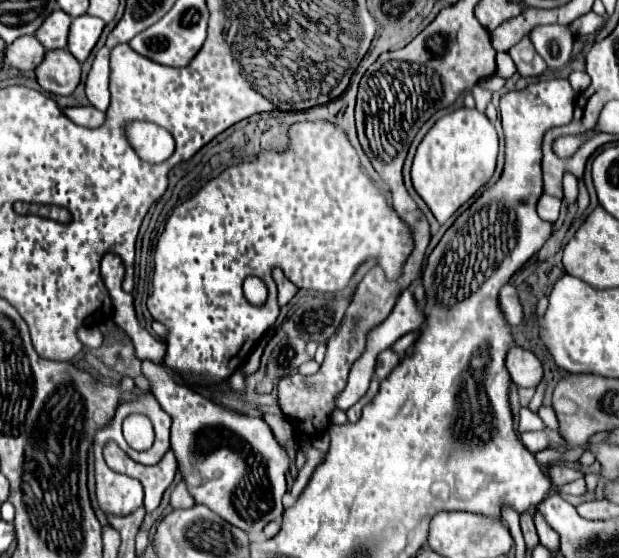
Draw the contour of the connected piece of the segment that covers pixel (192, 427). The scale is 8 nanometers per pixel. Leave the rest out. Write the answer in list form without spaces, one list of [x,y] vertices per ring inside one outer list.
[[[142,362],[142,374],[152,382],[152,394],[162,410],[172,416],[174,454],[196,504],[206,504],[248,534],[262,532],[284,510],[282,496],[288,488],[286,472],[290,468],[288,454],[276,442],[270,426],[262,416],[242,414],[210,402],[186,384],[176,382],[154,362]]]

